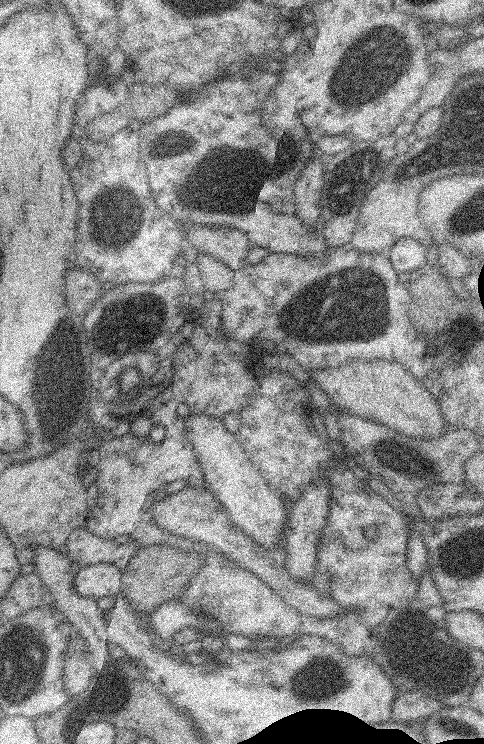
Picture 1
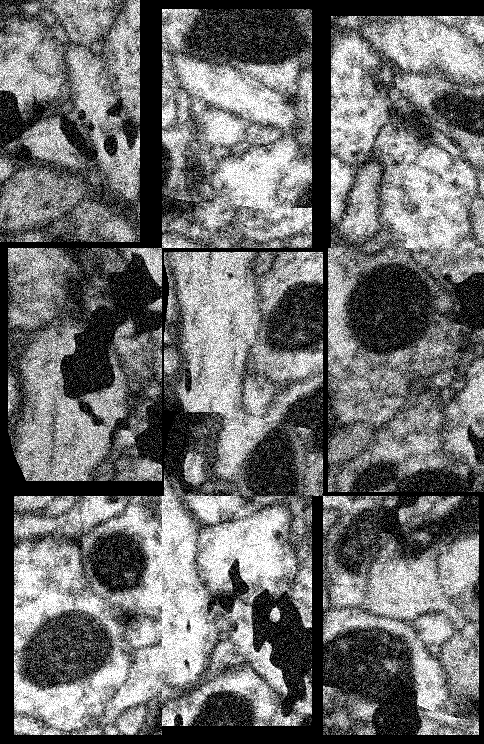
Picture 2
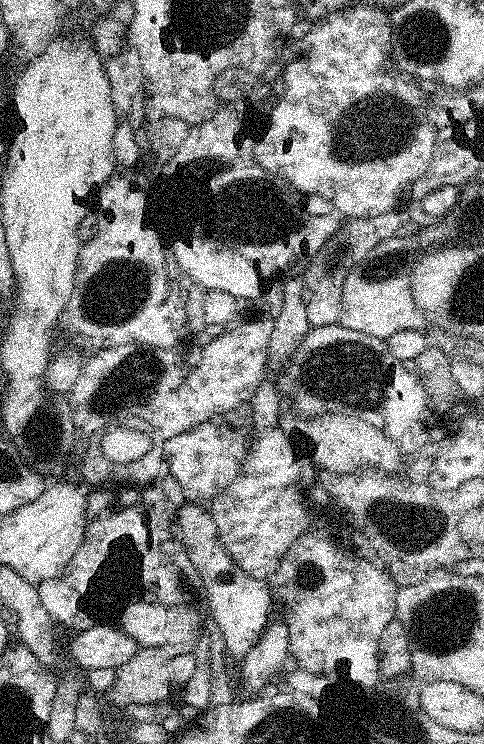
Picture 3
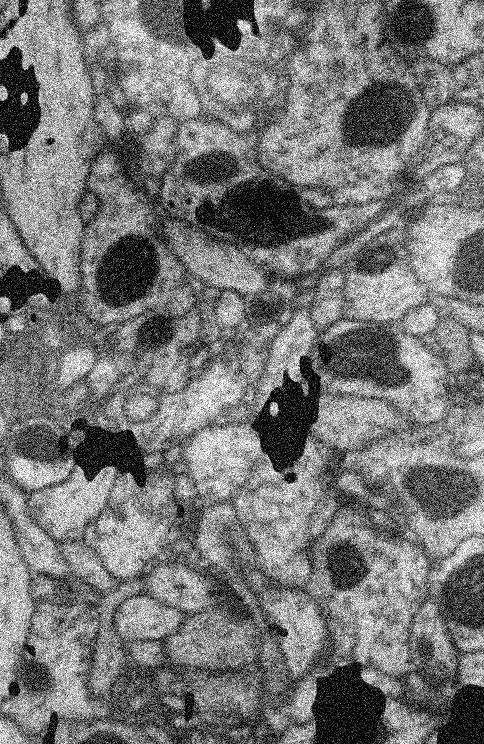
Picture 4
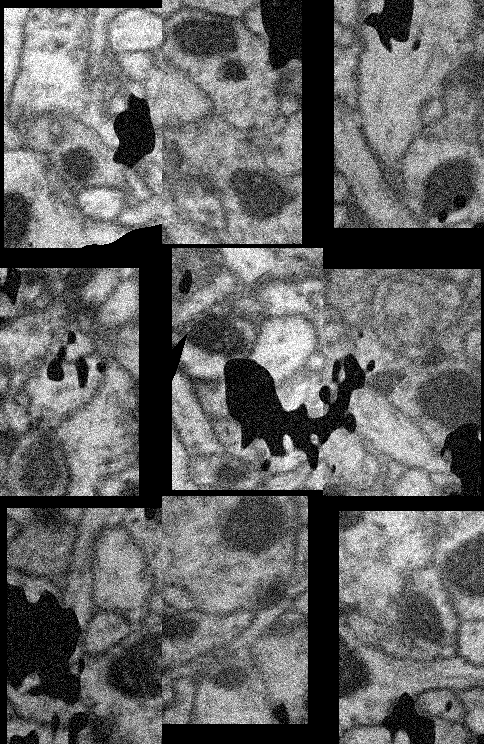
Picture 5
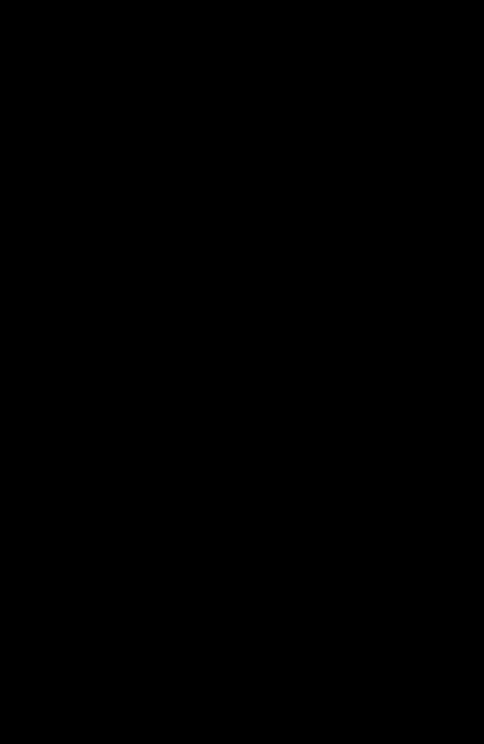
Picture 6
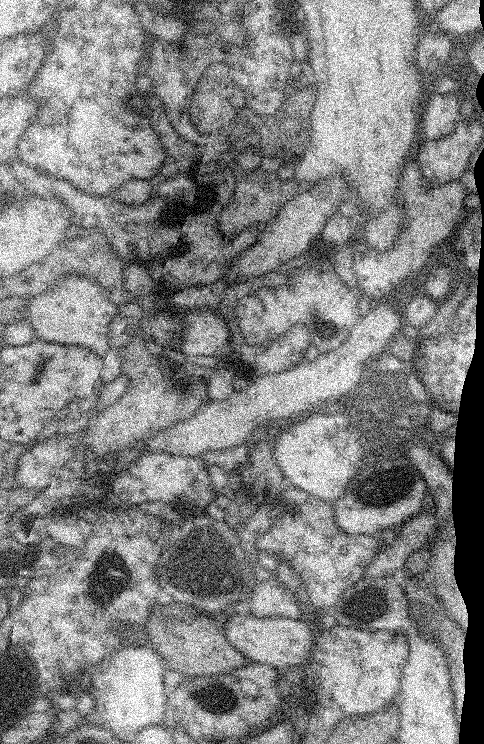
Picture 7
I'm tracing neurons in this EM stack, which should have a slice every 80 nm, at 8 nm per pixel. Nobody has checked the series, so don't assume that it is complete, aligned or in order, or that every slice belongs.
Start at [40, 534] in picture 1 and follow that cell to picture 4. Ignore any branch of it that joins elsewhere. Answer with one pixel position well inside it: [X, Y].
[67, 509]

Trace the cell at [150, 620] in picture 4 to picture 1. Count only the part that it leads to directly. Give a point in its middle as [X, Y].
[96, 582]

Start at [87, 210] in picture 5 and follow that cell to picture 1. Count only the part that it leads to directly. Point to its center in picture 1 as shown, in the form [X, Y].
[98, 737]

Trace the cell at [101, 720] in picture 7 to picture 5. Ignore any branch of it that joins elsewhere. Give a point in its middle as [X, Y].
[122, 582]

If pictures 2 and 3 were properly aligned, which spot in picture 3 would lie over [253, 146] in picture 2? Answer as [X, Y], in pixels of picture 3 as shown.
[240, 326]

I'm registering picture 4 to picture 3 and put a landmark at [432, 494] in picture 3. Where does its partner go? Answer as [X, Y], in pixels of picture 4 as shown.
[459, 461]

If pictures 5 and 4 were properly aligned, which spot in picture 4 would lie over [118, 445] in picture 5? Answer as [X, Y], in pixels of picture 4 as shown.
[307, 501]

